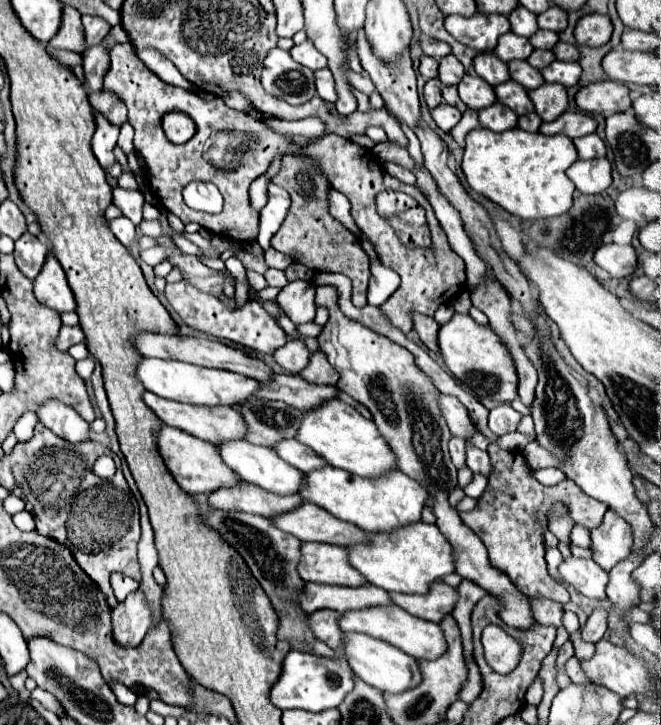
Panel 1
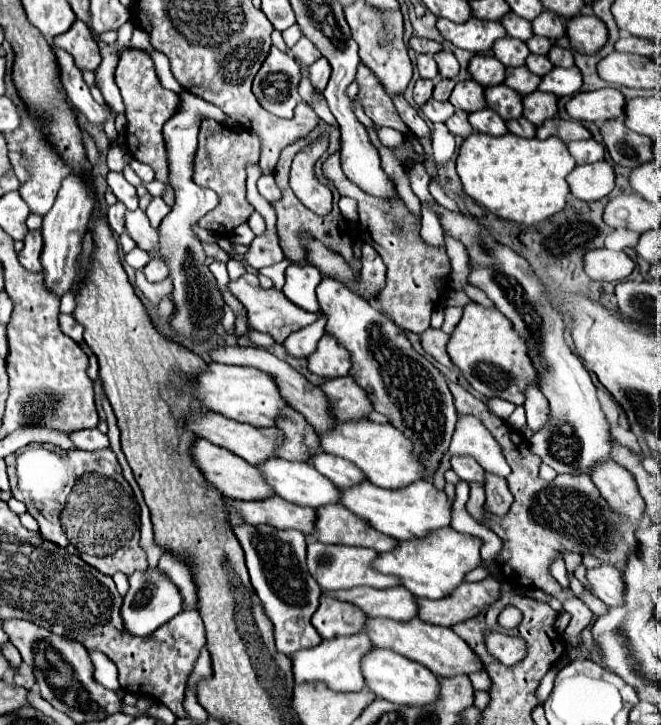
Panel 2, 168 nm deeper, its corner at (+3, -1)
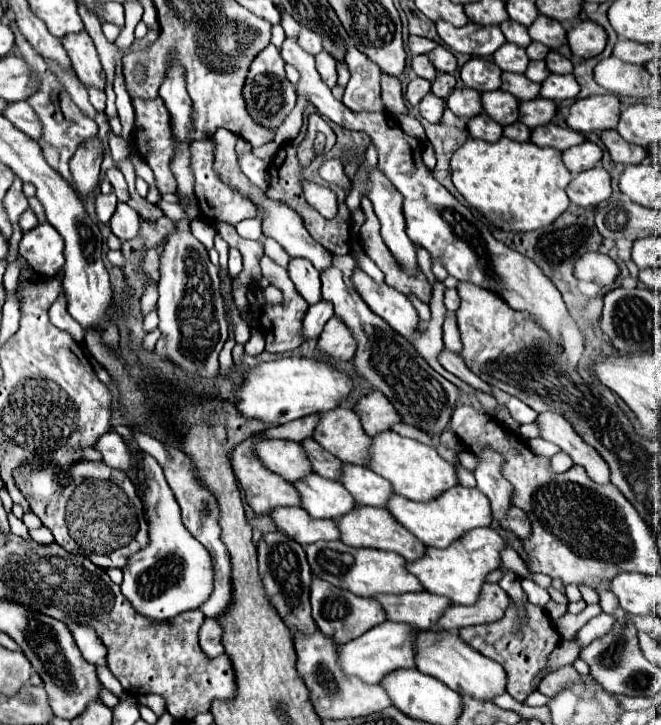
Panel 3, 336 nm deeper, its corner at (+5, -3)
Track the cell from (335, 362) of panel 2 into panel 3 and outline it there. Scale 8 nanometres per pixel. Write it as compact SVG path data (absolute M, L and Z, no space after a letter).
M336 315L326 323L320 339L318 349L322 349L326 355L330 355L336 361L348 361L356 353L356 339L352 331L342 323Z

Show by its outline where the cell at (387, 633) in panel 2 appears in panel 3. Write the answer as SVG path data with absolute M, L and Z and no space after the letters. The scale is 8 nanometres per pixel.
M426 631L416 635L416 665L422 673L432 675L446 683L452 691L460 695L470 695L480 701L492 701L494 697L506 693L506 671L492 659L474 651L456 633L446 631Z

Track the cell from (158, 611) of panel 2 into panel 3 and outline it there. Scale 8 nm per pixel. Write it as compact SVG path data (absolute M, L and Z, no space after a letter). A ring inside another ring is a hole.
M116 431L102 435L102 439L96 443L96 449L102 453L106 465L120 469L138 489L142 489L142 499L150 525L148 545L132 555L130 563L122 569L124 581L120 587L124 597L138 613L154 621L168 621L178 613L198 609L214 589L212 557L182 525L180 507L174 499L170 485L166 483L162 467L152 455L140 449L130 449L130 445L124 443L124 439ZM138 467L142 467L144 483L140 483L138 479Z

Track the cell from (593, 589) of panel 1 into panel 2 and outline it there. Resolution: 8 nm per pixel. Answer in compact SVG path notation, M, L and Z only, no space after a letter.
M600 565L586 569L586 579L592 593L606 605L620 605L624 593L624 581L620 581L620 571L612 565Z

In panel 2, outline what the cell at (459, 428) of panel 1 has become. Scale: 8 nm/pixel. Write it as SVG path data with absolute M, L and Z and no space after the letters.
M458 415L458 423L450 443L450 453L470 455L494 475L506 477L510 473L500 445L474 415Z

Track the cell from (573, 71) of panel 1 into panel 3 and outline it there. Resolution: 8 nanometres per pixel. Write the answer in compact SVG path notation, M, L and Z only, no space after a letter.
M550 75L542 83L540 97L552 99L552 101L564 101L564 99L576 99L580 87L574 75Z

